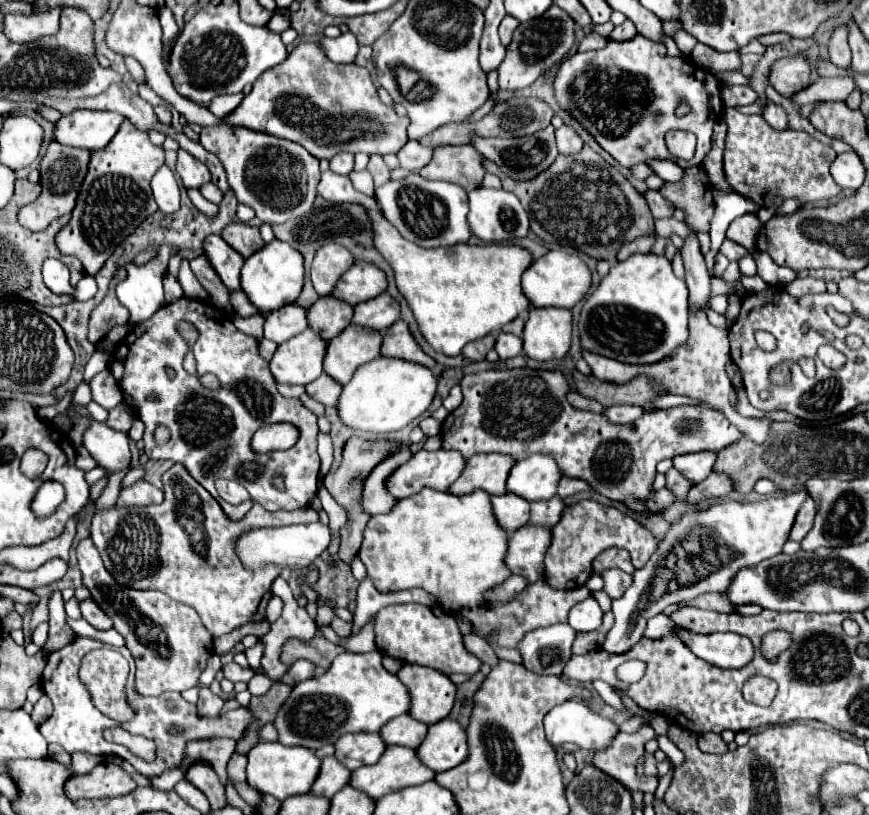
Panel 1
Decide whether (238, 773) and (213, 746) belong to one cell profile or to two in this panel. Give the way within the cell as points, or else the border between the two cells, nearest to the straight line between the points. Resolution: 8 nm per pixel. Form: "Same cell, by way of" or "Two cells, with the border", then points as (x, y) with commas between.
Two cells, with the border (229, 779), (227, 774), (227, 764), (230, 760), (230, 757), (235, 752)

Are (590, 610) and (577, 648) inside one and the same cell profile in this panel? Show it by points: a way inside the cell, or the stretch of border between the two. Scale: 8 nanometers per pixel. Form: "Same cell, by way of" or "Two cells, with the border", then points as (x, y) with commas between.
Two cells, with the border (577, 633), (596, 631), (596, 629), (599, 629), (600, 625), (602, 625), (603, 623), (603, 612)

